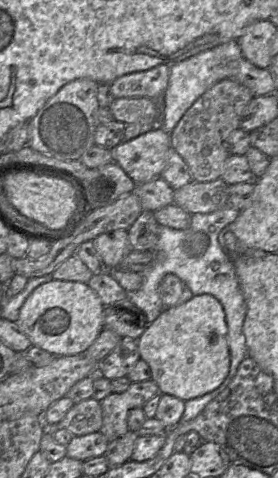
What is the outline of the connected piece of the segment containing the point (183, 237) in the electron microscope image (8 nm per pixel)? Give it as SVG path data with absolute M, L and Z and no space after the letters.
M231 207L208 214L192 214L190 226L177 230L161 226L158 242L154 250L152 263L142 273L143 283L139 290L129 293L129 300L140 308L148 324L154 322L164 311L159 294L160 284L167 274L175 274L186 283L194 296L210 294L222 305L227 325L228 347L230 355L229 372L222 384L215 390L200 397L185 401L181 422L194 419L204 407L220 394L232 381L243 359L247 356L247 346L242 327L246 316L246 302L240 289L234 266L219 245L218 235L229 224L236 220L240 211Z

